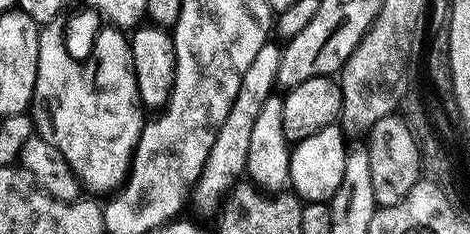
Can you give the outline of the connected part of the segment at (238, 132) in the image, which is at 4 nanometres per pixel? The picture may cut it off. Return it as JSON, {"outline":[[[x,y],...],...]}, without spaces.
{"outline":[[[267,43],[257,53],[256,59],[252,59],[248,71],[244,71],[240,91],[236,91],[236,99],[232,103],[232,111],[228,111],[228,119],[224,119],[224,127],[220,127],[216,135],[216,143],[212,143],[212,151],[202,167],[198,181],[193,185],[192,201],[194,199],[196,212],[217,214],[224,198],[234,188],[239,178],[245,174],[252,127],[256,123],[256,115],[260,115],[260,107],[275,92],[281,58],[282,49],[274,46],[274,43]]]}

